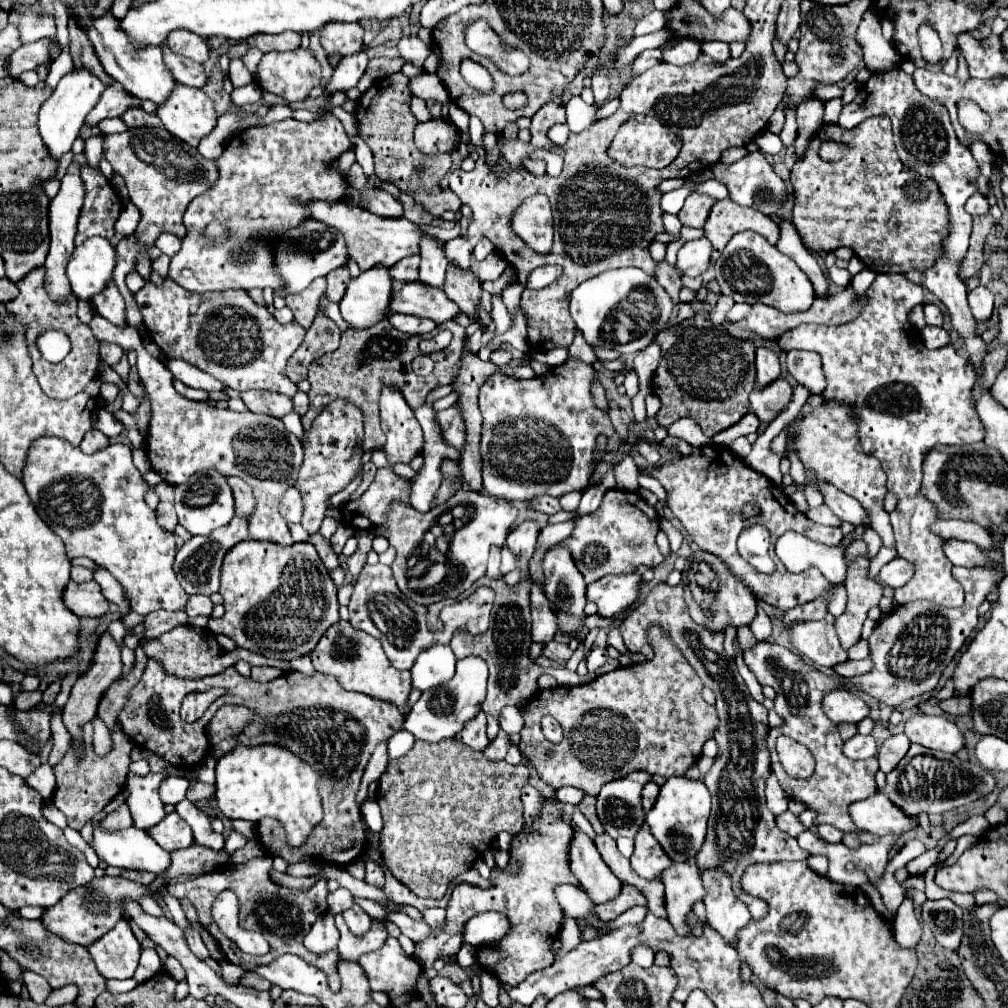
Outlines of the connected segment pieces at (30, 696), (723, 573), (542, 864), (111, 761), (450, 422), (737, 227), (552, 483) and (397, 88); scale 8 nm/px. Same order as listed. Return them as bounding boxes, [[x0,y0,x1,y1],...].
[[15,691,41,711],[693,553,757,633],[415,797,579,987],[53,723,133,831],[435,407,465,453],[705,199,779,263],[479,359,621,501],[355,73,461,217]]

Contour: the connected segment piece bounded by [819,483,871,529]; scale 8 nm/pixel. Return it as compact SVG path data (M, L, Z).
M825 483L823 487L819 487L823 497L825 497L825 505L841 519L847 521L851 525L863 525L865 529L871 527L871 521L867 517L867 511L859 505L859 501L855 501L853 497L849 497L847 493L839 491L835 485Z

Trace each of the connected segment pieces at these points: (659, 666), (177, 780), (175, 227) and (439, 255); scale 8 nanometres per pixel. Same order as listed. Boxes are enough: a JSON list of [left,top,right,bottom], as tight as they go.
[[519,625,719,797],[159,777,189,805],[107,127,219,327],[419,237,447,287]]

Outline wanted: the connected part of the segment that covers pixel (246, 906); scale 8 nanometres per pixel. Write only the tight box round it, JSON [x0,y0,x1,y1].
[169,861,339,991]

